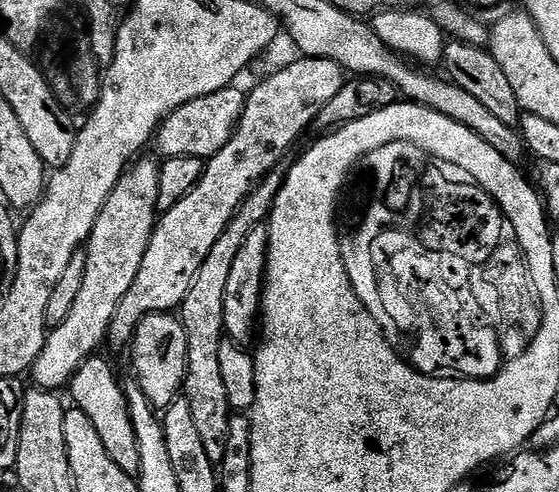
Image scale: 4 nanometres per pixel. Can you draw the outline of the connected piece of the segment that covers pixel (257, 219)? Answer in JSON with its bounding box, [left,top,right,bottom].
[181,168,284,464]

